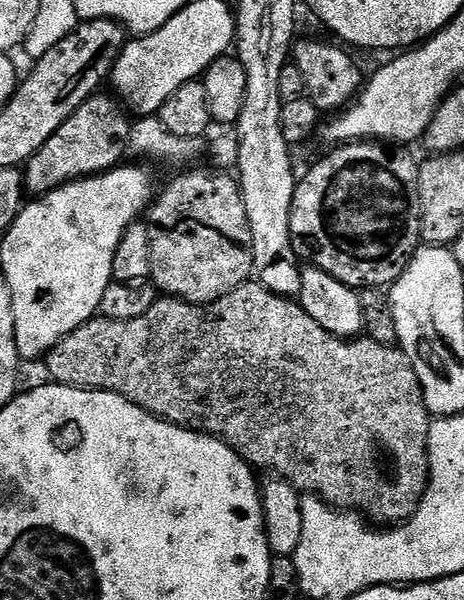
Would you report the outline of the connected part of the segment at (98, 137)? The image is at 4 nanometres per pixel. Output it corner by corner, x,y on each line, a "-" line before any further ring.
105,93
93,95
40,149
24,164
24,187
31,196
41,197
57,187
87,179
90,175
100,175
123,162
122,154
127,154
130,142
132,119
117,98
109,99

